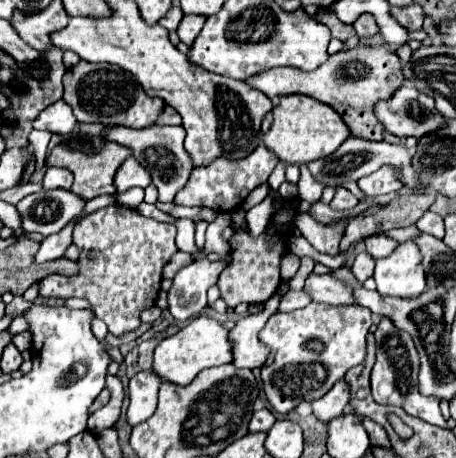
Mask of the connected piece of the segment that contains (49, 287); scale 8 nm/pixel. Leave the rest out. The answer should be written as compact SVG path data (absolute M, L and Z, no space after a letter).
M110 205L82 217L74 225L72 235L80 251L78 275L48 275L40 281L40 295L60 299L82 297L92 305L96 317L108 325L112 335L136 331L142 325L140 313L154 307L158 299L164 265L178 251L174 243L176 227L144 217L130 207Z

